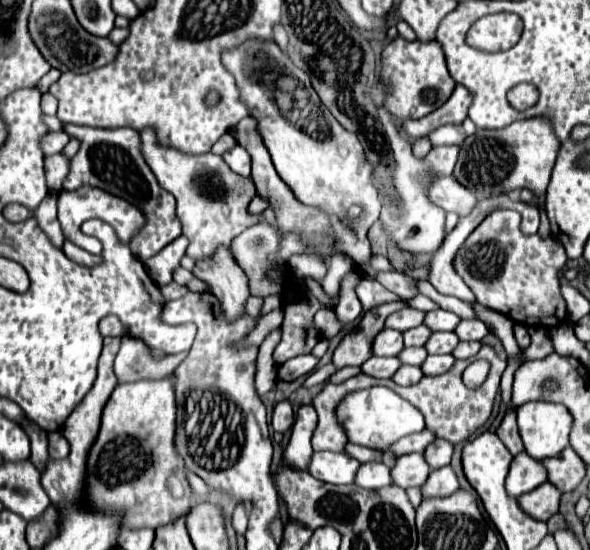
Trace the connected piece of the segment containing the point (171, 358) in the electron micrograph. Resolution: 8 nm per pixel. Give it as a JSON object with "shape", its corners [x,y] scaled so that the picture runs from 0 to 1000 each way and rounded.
{"shape":[[[207,613],[203,638],[193,653],[193,678],[203,696],[210,693],[234,693],[234,689],[271,689],[285,678],[292,678],[308,653],[315,653],[319,638],[298,642],[298,645],[281,645],[281,649],[261,649],[254,635],[220,613]]]}

